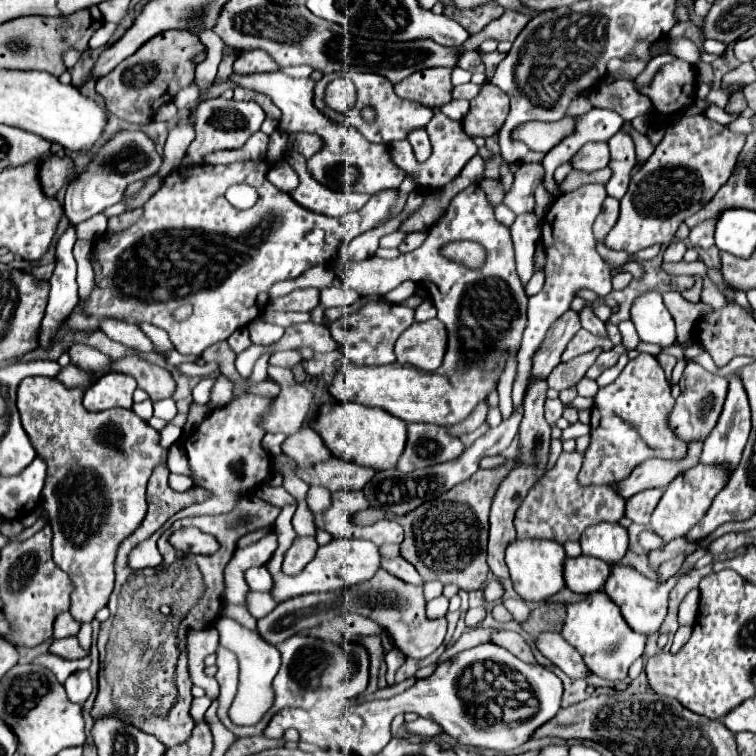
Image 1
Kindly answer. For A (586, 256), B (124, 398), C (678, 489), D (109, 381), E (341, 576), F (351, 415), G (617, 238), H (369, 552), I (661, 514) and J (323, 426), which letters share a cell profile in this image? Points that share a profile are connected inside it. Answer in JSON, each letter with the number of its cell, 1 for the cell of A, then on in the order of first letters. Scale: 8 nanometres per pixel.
{"A":1,"B":2,"C":3,"D":2,"E":4,"F":5,"G":6,"H":4,"I":3,"J":5}

